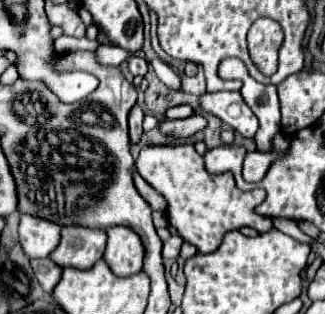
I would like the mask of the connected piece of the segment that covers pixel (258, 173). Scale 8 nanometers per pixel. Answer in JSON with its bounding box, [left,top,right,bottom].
[244,152,286,182]

